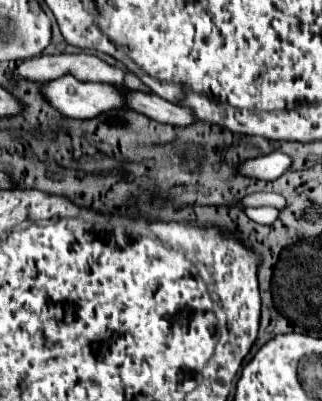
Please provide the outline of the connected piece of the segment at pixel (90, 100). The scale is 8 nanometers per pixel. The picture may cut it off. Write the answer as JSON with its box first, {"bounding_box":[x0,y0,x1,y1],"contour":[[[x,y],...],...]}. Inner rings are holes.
{"bounding_box":[39,76,123,118],"contour":[[[73,76],[39,84],[43,100],[67,118],[93,118],[101,112],[123,108],[123,90],[113,84],[85,84]]]}

